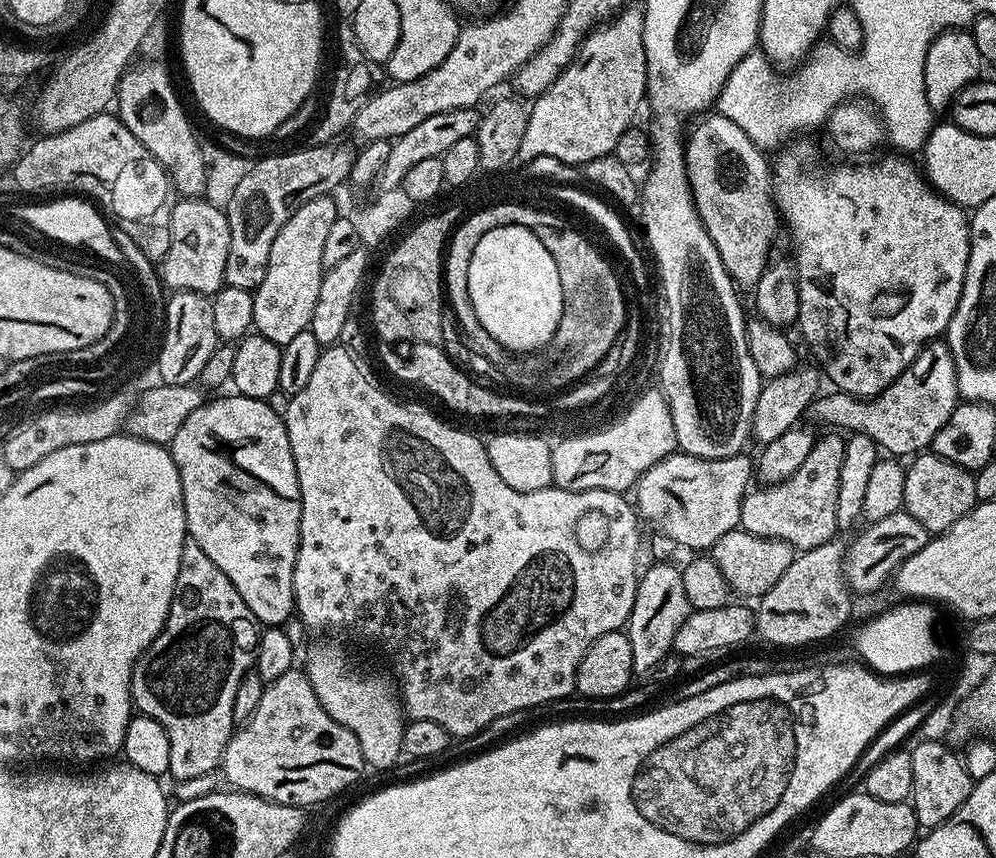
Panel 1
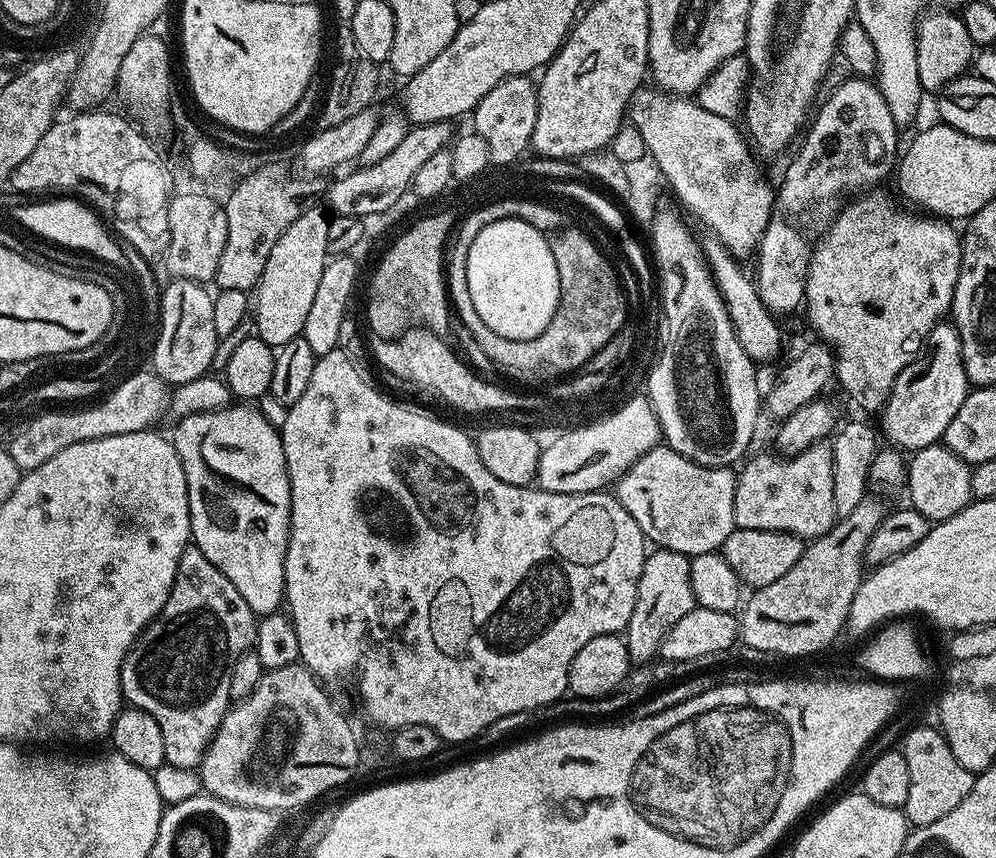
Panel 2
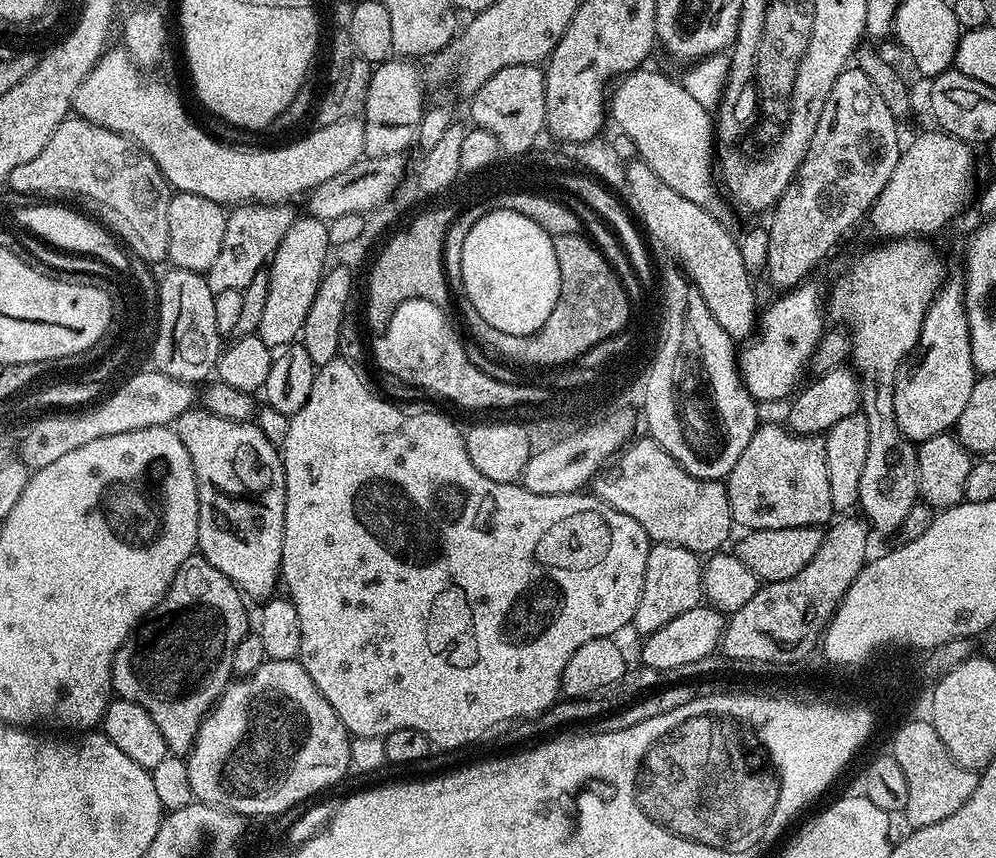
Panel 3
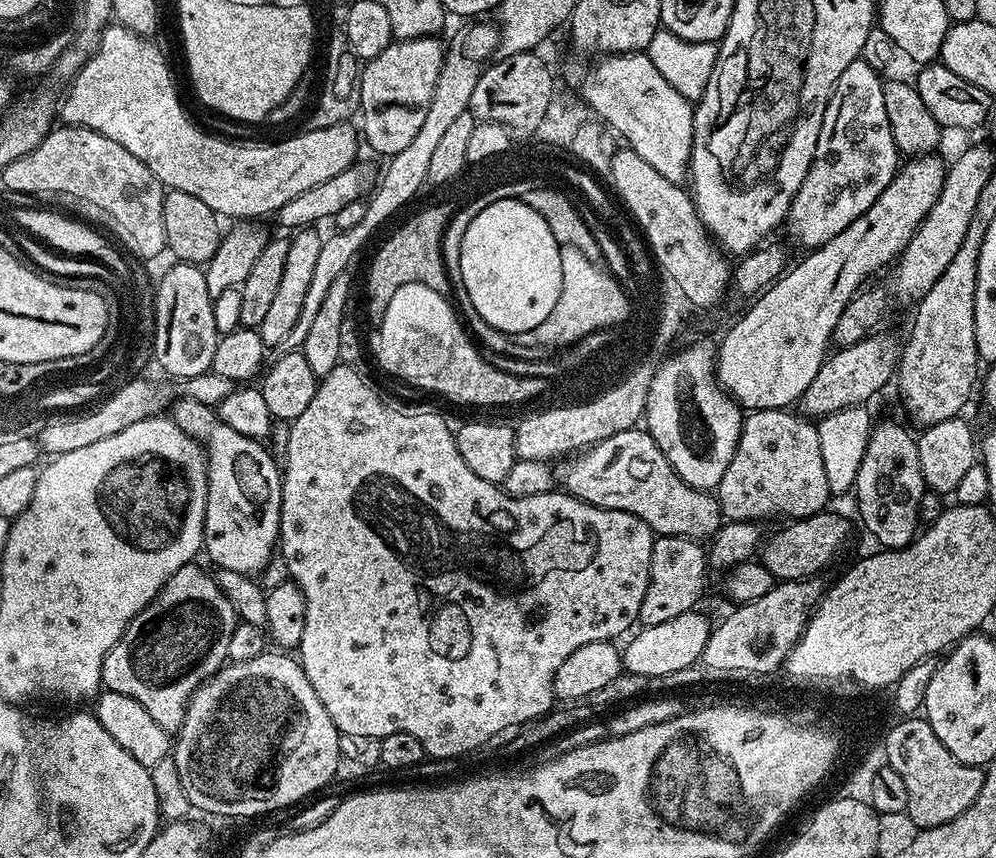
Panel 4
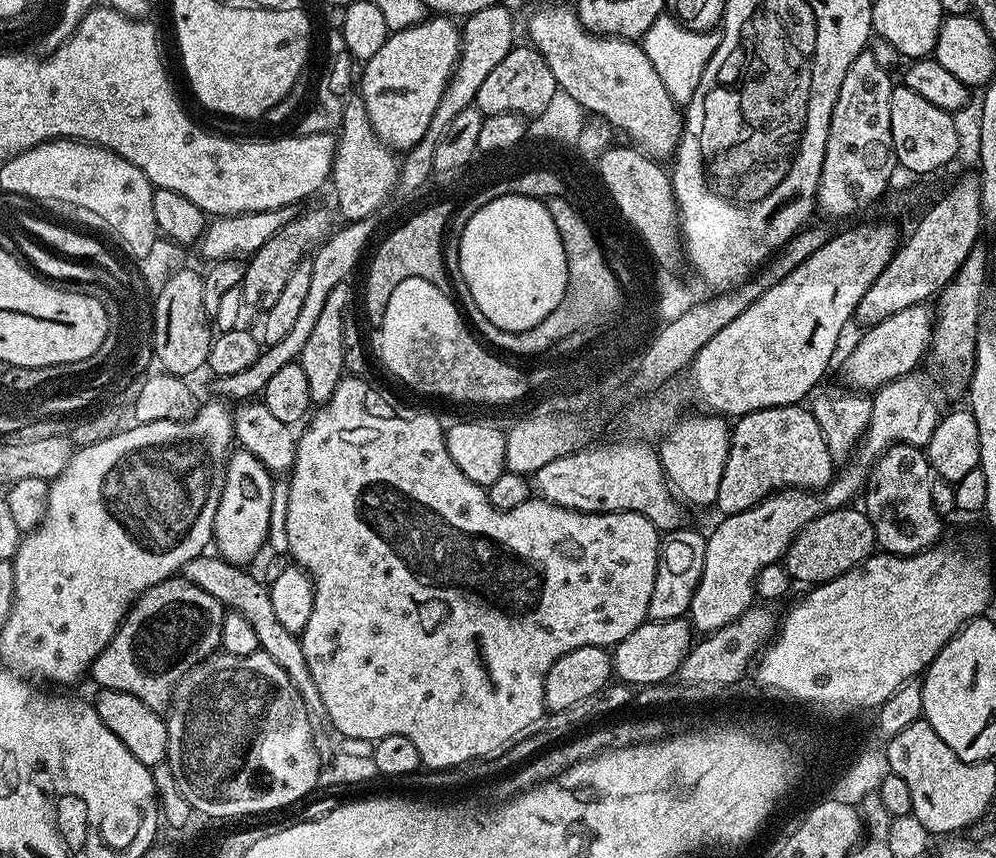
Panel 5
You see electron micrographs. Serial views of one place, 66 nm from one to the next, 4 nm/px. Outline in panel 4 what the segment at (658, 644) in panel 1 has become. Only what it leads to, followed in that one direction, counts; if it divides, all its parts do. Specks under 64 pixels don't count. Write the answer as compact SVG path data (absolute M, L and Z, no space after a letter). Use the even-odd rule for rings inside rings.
M656 536L652 541L650 582L646 586L646 598L642 598L639 623L649 628L670 622L670 618L678 618L678 614L693 611L704 596L704 579L708 572L710 565L701 541L685 536Z

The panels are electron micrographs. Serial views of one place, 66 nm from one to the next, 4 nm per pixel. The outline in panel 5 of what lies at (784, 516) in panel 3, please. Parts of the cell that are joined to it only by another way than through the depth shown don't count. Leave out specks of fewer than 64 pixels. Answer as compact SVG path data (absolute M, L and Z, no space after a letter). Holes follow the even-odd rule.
M791 404L758 410L739 417L731 425L726 466L722 470L722 482L718 482L718 498L715 507L721 508L724 516L733 516L742 510L750 510L750 506L754 506L760 500L765 500L773 492L786 488L823 490L833 478L834 461L826 446L826 438L822 430L818 430L818 422L807 407Z

